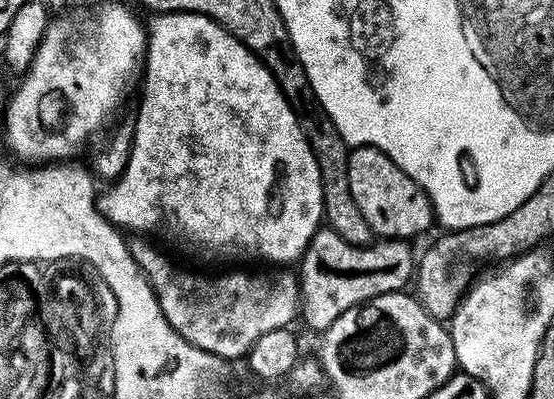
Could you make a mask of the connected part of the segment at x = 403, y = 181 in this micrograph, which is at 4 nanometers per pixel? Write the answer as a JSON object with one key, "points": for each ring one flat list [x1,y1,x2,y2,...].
{"points":[[357,145,348,152,347,162,349,191,353,191,353,200,361,207,372,234,383,239,412,239,433,225,435,212,429,195,385,151,372,145]]}

